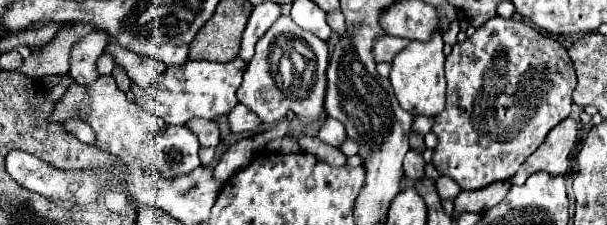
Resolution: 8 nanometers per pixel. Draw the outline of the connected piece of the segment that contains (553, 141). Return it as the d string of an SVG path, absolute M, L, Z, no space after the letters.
M567 117L557 125L557 129L551 129L545 137L545 141L537 147L537 151L525 161L525 169L519 169L513 177L513 185L523 185L531 173L547 171L551 175L563 175L569 171L571 153L577 143L577 123Z

